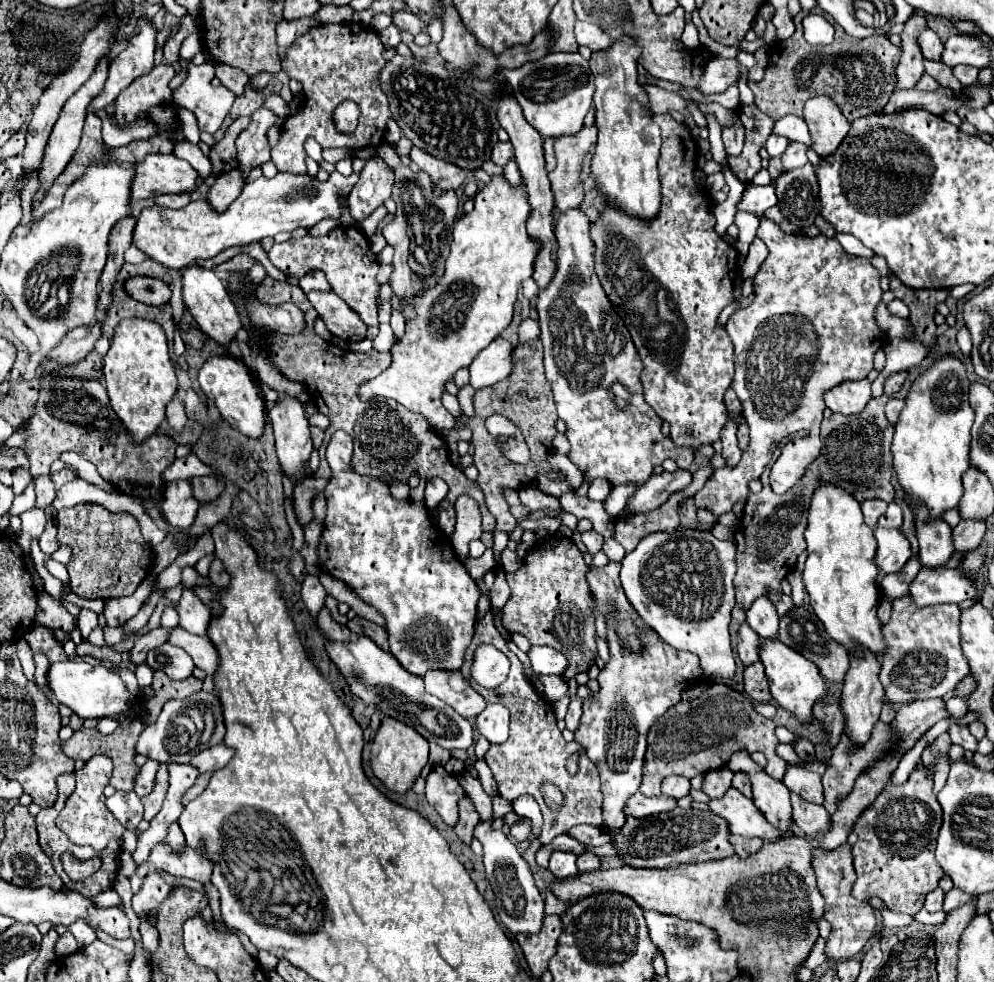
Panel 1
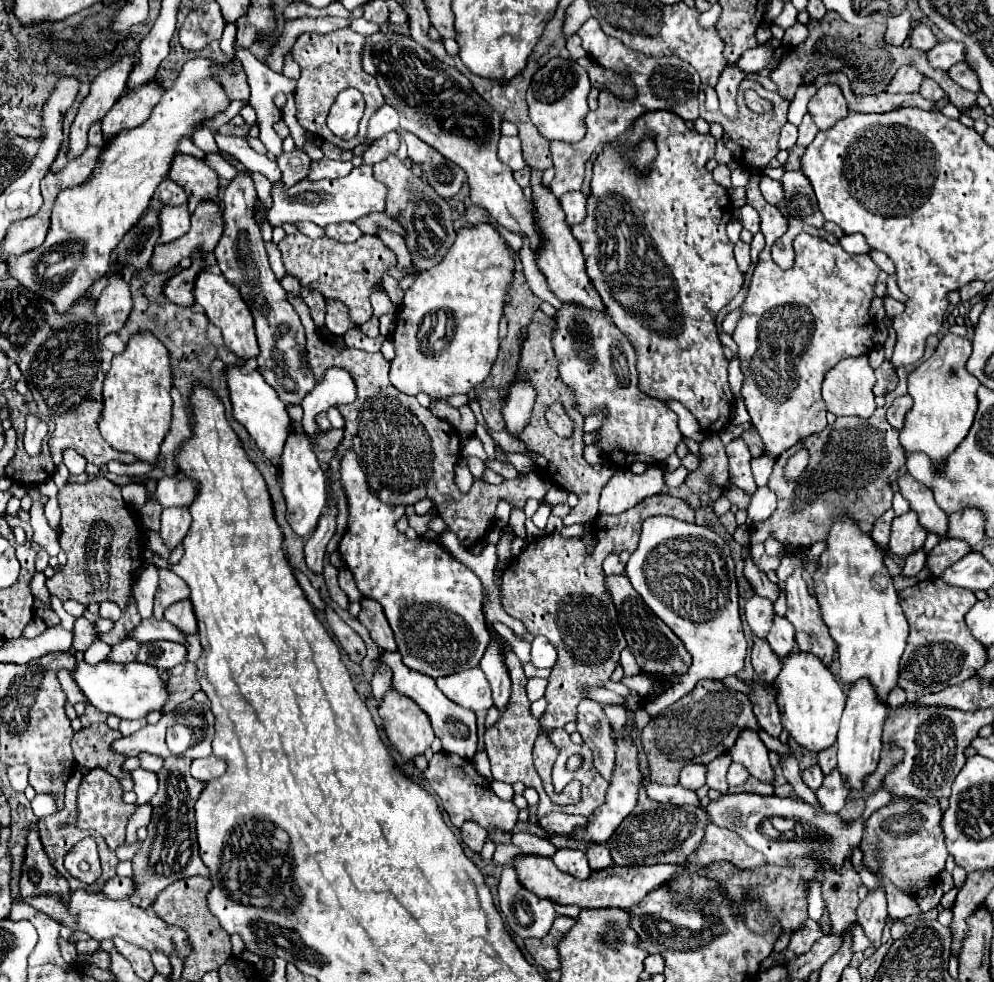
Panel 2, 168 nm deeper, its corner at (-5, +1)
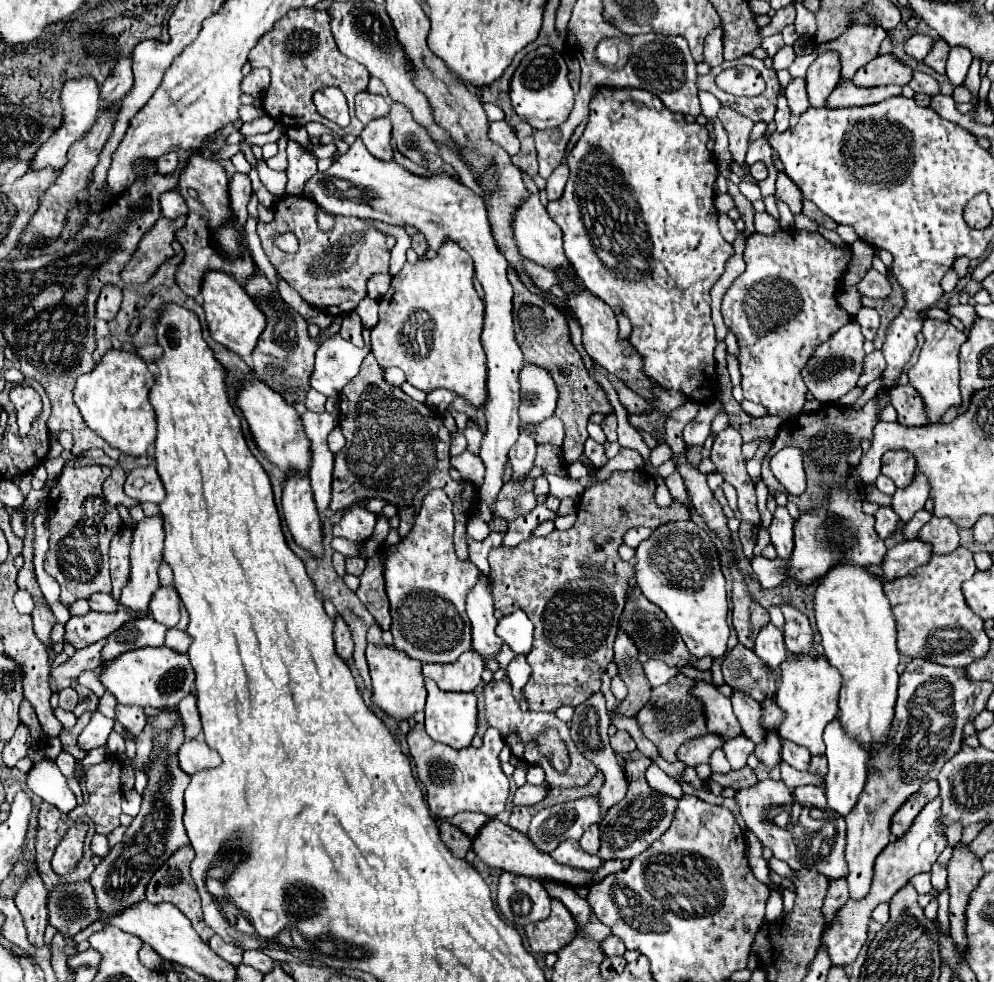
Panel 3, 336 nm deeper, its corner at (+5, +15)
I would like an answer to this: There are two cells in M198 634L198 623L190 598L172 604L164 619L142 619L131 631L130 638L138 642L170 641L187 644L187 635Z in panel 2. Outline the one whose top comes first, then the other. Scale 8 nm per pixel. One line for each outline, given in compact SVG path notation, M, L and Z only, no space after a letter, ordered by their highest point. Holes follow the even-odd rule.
M190 598L180 600L167 608L167 611L164 612L164 620L172 622L185 634L198 634L197 618Z
M154 617L142 619L139 626L131 631L130 638L141 643L166 640L185 645L187 644L187 635L177 629L172 622Z

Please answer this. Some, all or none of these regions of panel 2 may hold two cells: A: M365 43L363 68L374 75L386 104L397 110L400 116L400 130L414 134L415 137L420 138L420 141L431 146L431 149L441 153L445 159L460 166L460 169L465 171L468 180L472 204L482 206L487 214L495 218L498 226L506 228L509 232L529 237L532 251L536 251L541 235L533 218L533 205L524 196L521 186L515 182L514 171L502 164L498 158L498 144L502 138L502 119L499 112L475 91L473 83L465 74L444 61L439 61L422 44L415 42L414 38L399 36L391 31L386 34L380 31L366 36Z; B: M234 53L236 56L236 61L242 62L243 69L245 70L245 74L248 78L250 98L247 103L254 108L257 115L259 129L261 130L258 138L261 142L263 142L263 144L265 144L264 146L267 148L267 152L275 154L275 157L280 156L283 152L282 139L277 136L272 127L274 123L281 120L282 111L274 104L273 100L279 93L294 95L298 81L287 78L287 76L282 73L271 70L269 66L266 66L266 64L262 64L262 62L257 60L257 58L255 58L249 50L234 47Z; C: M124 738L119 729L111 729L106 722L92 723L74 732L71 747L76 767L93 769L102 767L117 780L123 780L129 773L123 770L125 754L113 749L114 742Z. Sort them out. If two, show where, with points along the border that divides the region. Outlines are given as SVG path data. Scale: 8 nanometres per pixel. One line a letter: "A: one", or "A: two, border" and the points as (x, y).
A: one
B: one
C: one

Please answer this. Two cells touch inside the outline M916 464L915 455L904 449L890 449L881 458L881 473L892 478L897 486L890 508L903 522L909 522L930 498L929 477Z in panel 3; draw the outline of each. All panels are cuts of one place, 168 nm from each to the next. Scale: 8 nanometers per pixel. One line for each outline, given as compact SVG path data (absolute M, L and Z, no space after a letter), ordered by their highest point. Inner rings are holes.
M890 449L881 458L881 473L892 478L897 488L906 488L916 470L915 455L904 449Z
M916 468L913 479L906 488L897 488L892 495L890 508L900 516L900 521L909 522L917 511L922 510L930 498L929 477Z

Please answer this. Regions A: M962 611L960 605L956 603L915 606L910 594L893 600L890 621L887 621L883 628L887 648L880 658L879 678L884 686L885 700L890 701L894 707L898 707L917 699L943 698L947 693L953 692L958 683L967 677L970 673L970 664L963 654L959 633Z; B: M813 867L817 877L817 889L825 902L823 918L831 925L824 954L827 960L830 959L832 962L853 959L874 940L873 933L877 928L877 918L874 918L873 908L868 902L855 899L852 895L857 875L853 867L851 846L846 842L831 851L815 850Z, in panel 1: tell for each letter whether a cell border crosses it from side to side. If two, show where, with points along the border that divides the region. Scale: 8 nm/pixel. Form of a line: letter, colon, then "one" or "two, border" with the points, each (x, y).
A: one
B: one

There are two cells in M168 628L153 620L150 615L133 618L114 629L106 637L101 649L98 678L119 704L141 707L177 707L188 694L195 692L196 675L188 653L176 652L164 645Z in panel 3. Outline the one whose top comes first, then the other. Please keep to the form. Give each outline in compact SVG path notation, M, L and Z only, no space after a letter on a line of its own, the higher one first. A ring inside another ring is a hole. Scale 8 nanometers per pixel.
M150 615L125 621L121 627L114 629L106 637L101 649L100 667L112 663L112 660L116 660L125 652L163 646L167 630L167 627L155 622Z
M163 645L145 647L121 654L112 663L100 667L98 678L119 704L132 704L141 707L177 707L188 694L195 692L196 675L188 653L182 654Z

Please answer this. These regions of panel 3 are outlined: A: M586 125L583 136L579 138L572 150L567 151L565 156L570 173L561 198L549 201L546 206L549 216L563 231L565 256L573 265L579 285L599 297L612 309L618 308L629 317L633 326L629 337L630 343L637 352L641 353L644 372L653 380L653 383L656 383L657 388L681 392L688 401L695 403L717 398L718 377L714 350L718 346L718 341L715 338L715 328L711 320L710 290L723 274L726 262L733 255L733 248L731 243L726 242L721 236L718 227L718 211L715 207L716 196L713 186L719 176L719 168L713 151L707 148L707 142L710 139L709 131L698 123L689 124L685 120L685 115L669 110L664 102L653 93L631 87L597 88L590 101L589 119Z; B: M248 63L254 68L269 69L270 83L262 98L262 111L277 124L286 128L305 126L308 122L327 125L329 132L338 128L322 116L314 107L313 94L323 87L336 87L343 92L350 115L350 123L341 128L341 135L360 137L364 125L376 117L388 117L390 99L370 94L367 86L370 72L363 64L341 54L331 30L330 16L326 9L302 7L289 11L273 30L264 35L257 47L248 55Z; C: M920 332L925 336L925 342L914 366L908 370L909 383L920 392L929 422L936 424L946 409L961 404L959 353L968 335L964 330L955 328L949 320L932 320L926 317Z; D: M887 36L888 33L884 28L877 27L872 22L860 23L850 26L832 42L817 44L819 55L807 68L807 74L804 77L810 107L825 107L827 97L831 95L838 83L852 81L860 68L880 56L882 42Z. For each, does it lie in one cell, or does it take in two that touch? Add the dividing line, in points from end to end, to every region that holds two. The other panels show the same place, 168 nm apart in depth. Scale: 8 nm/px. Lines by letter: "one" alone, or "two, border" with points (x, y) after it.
A: one
B: two, border (365, 89), (361, 90), (353, 98), (356, 117), (364, 124)
C: one
D: two, border (819, 55), (826, 48), (832, 48), (839, 54), (841, 66), (839, 79), (841, 81)

